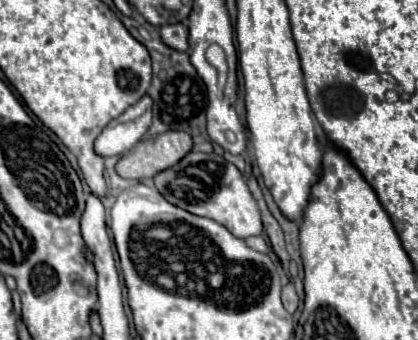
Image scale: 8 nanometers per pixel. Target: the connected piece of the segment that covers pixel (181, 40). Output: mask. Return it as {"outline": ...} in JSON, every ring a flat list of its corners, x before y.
{"outline":[[174,23,174,25,164,25,160,29,162,41,176,49,176,51,188,51,188,27,182,23]]}

